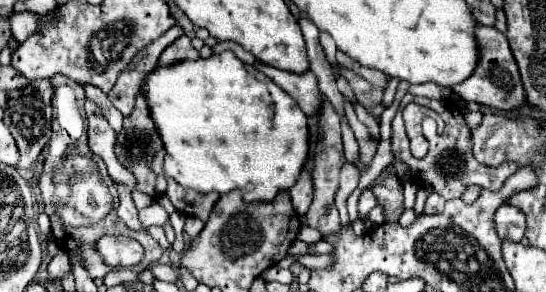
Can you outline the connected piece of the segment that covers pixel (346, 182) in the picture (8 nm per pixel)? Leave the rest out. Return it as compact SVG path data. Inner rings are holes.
M346 162L342 166L342 172L340 172L340 188L336 192L336 208L340 212L340 220L342 224L348 222L348 212L346 212L346 200L348 196L354 192L354 188L358 186L358 180L360 180L360 170L356 170L354 164Z

